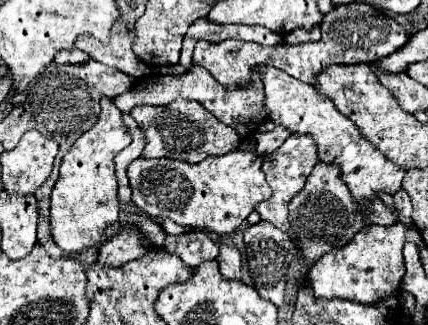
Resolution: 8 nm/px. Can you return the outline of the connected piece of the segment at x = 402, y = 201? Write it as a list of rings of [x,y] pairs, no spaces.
[[[398,190],[398,192],[394,194],[394,206],[396,206],[398,212],[402,214],[402,216],[400,216],[400,222],[412,226],[412,218],[410,218],[410,214],[412,214],[412,204],[410,204],[410,196],[408,196],[404,190]]]

